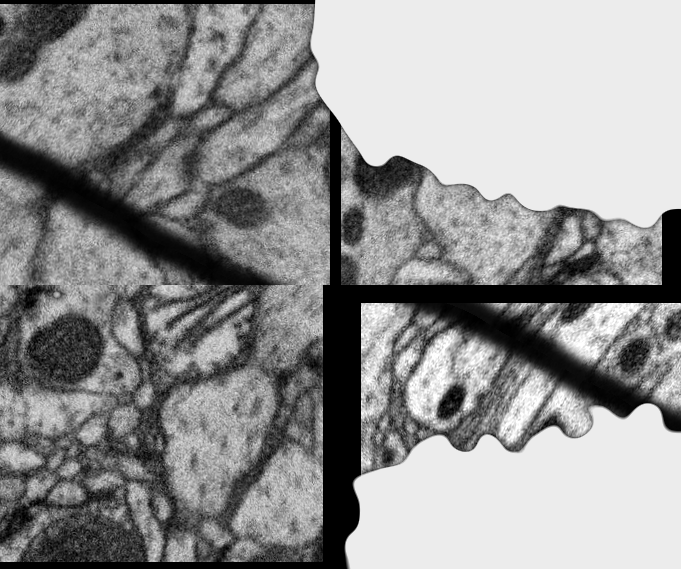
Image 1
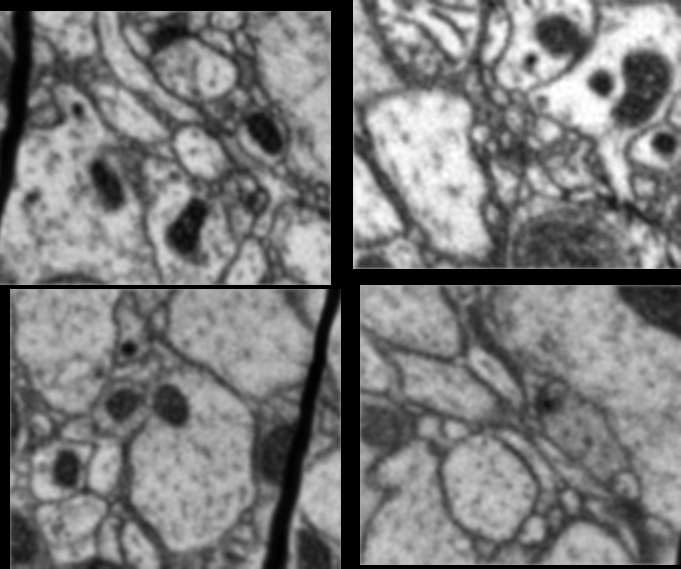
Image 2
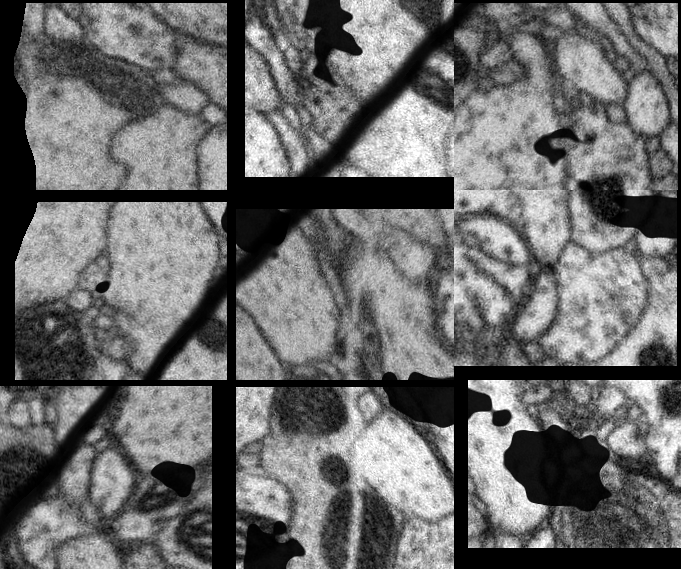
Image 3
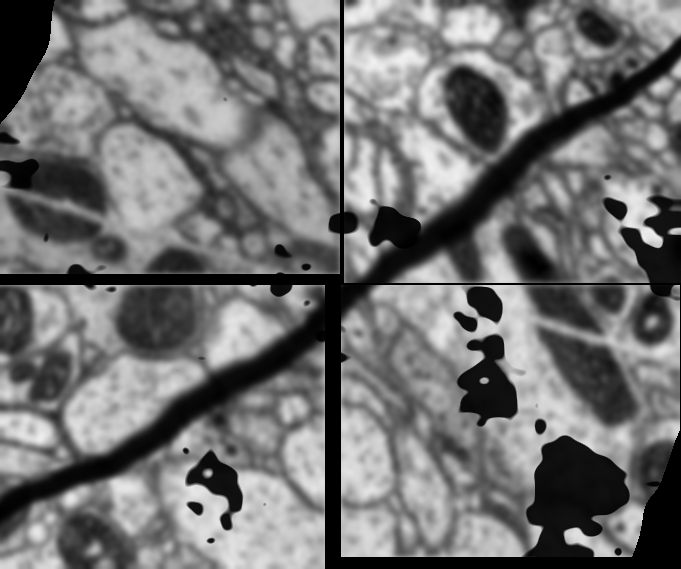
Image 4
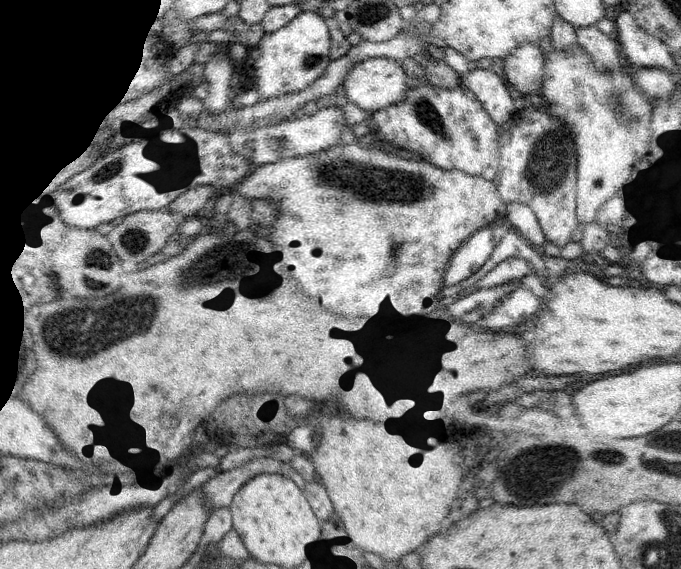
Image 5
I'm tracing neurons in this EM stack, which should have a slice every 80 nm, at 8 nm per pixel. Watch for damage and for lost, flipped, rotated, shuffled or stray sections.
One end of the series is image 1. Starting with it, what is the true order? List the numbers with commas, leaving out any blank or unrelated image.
1, 5, 2, 3, 4

